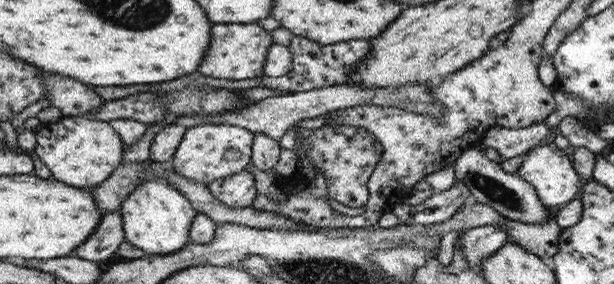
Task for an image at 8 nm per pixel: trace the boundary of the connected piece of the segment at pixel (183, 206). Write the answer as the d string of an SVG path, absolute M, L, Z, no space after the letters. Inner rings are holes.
M166 178L142 182L140 187L129 193L120 208L124 218L125 240L148 255L172 254L184 249L191 242L189 232L198 214L189 201L178 187L166 182Z

